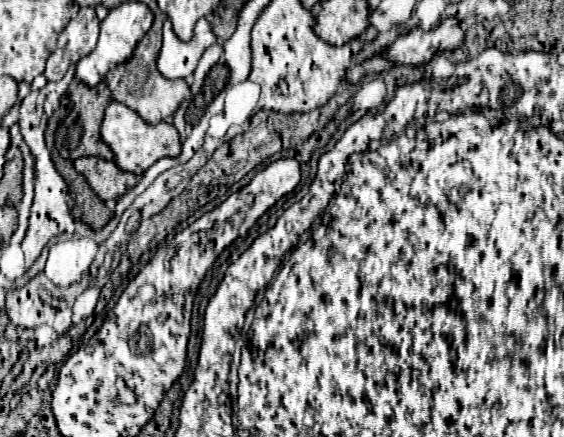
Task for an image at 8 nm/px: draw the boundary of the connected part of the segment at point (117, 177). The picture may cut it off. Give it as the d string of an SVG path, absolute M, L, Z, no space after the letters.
M84 156L74 162L76 170L88 180L100 200L114 200L120 198L126 190L134 188L140 182L140 176L124 172L116 166L116 162Z

